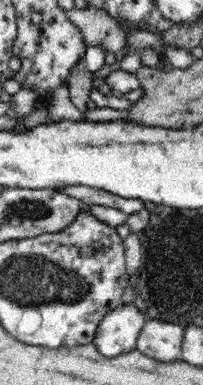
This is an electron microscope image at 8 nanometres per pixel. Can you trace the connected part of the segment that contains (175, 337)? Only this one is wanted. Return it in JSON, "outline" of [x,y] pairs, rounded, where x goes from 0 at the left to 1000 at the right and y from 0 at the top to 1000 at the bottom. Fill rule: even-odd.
{"outline":[[[778,829],[724,831],[675,873],[665,904],[778,938],[872,938],[892,927],[892,878],[911,852]]]}

